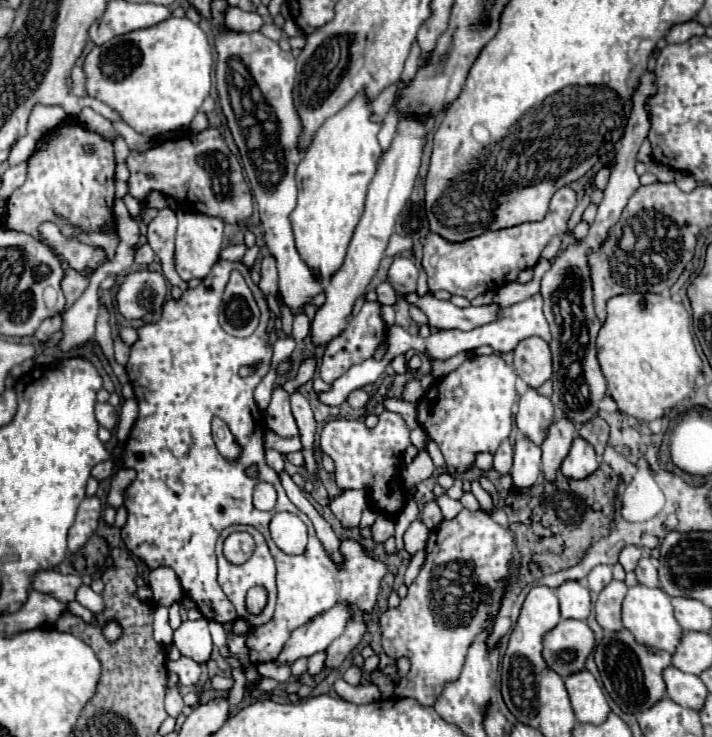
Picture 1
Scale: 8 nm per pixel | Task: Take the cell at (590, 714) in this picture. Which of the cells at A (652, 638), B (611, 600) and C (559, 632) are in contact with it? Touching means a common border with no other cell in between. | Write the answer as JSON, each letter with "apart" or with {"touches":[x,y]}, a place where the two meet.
{"A":"apart","B":"apart","C":{"touches":[574,673]}}

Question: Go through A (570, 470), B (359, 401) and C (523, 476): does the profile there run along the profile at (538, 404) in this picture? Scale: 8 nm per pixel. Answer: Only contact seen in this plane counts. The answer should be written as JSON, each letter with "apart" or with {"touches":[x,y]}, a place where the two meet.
{"A":"apart","B":"apart","C":{"touches":[530,440]}}

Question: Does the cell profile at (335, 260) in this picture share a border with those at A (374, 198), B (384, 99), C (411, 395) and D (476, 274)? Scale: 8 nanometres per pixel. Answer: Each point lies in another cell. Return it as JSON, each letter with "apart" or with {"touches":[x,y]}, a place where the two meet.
{"A":{"touches":[358,221]},"B":{"touches":[371,114]},"C":"apart","D":"apart"}

